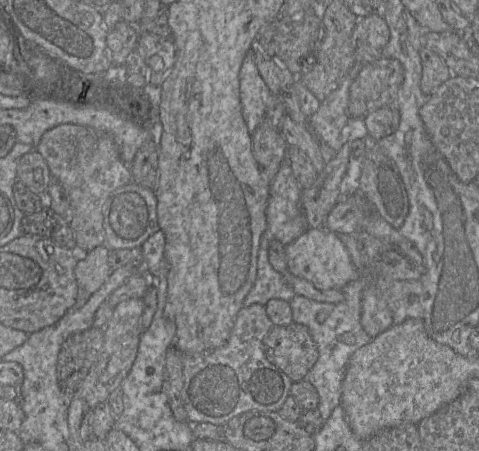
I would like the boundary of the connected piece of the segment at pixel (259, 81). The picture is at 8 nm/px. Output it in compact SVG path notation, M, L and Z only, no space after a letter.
M252 50L242 62L239 83L242 115L252 135L262 123L272 95L258 71Z

